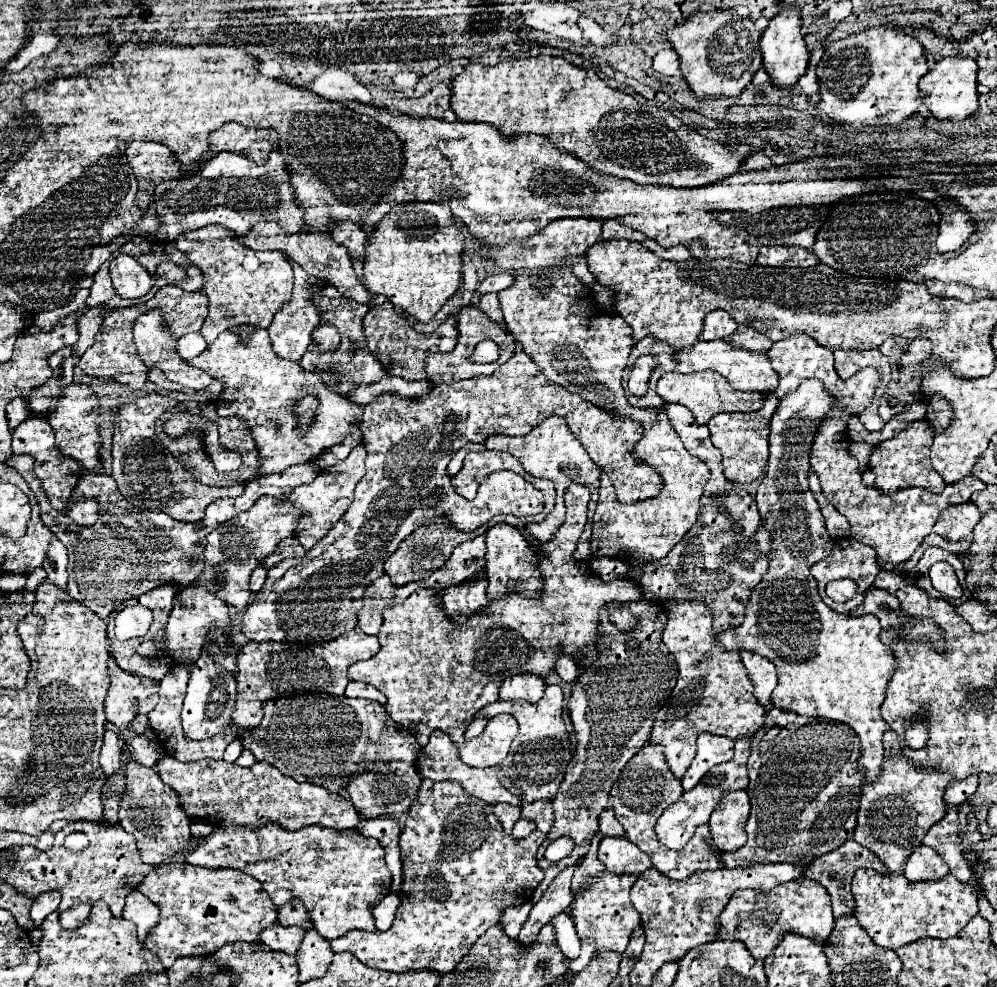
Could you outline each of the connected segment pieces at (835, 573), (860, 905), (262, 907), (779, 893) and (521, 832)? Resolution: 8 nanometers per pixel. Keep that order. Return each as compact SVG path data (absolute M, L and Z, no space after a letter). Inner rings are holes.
M855 538L837 540L837 542L835 542L835 548L833 548L833 554L831 554L827 560L821 560L821 562L817 562L817 564L811 568L811 572L813 572L813 576L815 576L817 584L819 584L819 594L821 594L821 598L823 598L835 612L841 612L841 614L849 614L851 608L855 608L855 606L859 606L859 604L863 602L863 594L865 594L865 590L873 584L873 580L875 580L875 576L879 574L879 570L881 570L881 568L879 568L879 564L877 564L875 548L865 546L865 544L857 542ZM839 578L849 578L849 580L853 580L853 582L857 584L855 596L853 596L851 600L847 600L847 602L833 602L833 600L825 594L825 584L831 582L831 580L839 580Z
M861 868L853 876L855 918L881 948L897 950L921 938L951 938L979 912L979 878L973 874L971 884L961 884L955 876L943 876L929 882L911 882L903 874L881 874ZM865 884L871 884L865 892Z
M173 862L173 864L163 864L155 866L145 880L137 886L139 892L147 894L151 902L159 906L159 922L155 928L147 934L145 948L149 948L153 954L159 956L161 964L169 970L177 958L183 956L203 956L203 954L213 954L225 944L233 942L249 942L249 944L259 944L259 932L277 922L277 908L253 876L247 876L245 872L237 870L209 870L209 868L199 868L191 866L187 862Z
M803 876L799 880L791 880L787 884L775 886L771 892L753 892L753 890L739 890L731 896L725 910L719 914L719 940L739 940L747 946L753 958L767 958L771 950L777 948L781 936L787 932L801 934L811 940L825 942L827 936L835 928L835 918L831 912L831 898L827 890Z
M521 818L521 820L517 820L515 822L515 828L513 828L513 838L523 838L525 834L529 834L529 832L533 832L537 826L535 826L535 822L533 820L527 820L527 818Z

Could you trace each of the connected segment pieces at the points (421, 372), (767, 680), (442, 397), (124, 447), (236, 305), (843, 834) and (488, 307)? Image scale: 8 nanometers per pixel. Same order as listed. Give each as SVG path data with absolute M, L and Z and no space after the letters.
M389 302L381 306L373 306L367 316L363 318L363 330L367 336L367 344L371 354L383 364L389 376L399 376L403 380L427 380L425 376L425 360L429 354L435 352L451 352L457 344L457 316L451 314L435 332L431 334L419 334L413 330L413 326L407 322L407 318L397 312Z
M741 652L743 664L749 670L749 676L755 684L755 698L759 700L761 706L769 708L771 706L771 692L777 686L777 672L775 664L763 656L755 656L753 652Z
M523 350L515 352L509 362L499 366L491 376L475 376L463 382L439 384L427 396L421 398L401 398L393 392L385 392L375 402L365 406L361 430L363 442L367 448L367 472L355 488L355 500L349 510L341 516L341 520L329 530L321 542L311 548L311 552L323 552L319 556L297 560L297 562L279 562L267 574L263 588L253 594L251 606L243 614L241 632L255 642L277 640L277 642L297 642L297 644L325 644L335 636L353 630L357 626L357 612L363 606L357 590L365 588L373 580L383 576L385 560L395 552L401 540L405 540L415 528L425 524L435 516L449 516L451 524L463 532L473 532L485 522L489 522L497 514L513 514L513 516L533 516L543 510L543 494L533 486L525 486L525 482L501 482L501 480L485 480L485 490L477 492L475 500L465 500L455 494L451 480L447 476L447 464L453 454L465 446L465 442L485 442L489 436L523 436L539 426L547 416L561 416L567 420L575 438L589 452L591 460L607 472L613 480L617 496L621 502L633 504L645 498L655 498L661 492L661 476L649 466L639 462L633 456L633 446L643 436L643 428L637 420L615 416L581 396L575 396L563 386L549 382L539 366L527 356Z
M145 394L133 404L125 404L119 408L115 416L115 434L113 434L113 478L121 494L133 502L133 506L149 512L165 512L173 520L179 522L199 522L205 516L205 508L219 500L221 496L239 496L243 492L243 484L231 488L203 486L189 472L185 472L183 464L173 458L163 444L155 436L155 422L167 410L177 404L175 398L163 394Z
M235 244L235 250L209 250L209 252L197 252L197 250L185 250L185 246L179 246L181 252L189 254L189 264L195 264L201 268L205 276L203 292L209 298L209 316L201 328L201 334L207 342L215 340L223 330L239 326L239 324L255 324L261 328L267 328L275 316L277 310L291 298L293 290L293 268L287 262L283 252L253 252L251 248L243 244Z
M779 708L767 712L765 726L767 730L777 726L779 734L763 754L755 750L749 756L749 840L737 852L721 854L725 868L747 862L789 862L805 868L825 852L839 848L855 830L863 784L863 770L857 764L861 744L855 732L841 722L807 718Z
M485 294L479 302L479 308L491 318L491 320L497 320L499 324L505 324L503 322L503 316L501 316L501 308L499 308L499 300L497 300L497 294Z

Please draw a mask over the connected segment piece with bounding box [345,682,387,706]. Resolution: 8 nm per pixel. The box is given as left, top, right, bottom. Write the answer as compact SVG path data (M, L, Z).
M349 682L345 690L345 696L349 696L349 698L371 698L371 700L379 702L381 706L387 704L385 694L381 694L375 686L365 684L365 682Z

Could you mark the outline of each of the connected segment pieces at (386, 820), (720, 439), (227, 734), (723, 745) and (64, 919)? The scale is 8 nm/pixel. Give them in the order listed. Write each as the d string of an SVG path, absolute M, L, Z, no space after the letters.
M381 816L381 818L367 818L357 824L357 830L363 836L373 836L381 842L385 848L385 862L393 874L393 884L391 890L399 892L401 880L403 880L403 868L401 868L401 858L399 858L399 834L401 826L395 818L391 816Z
M771 392L763 408L757 412L747 412L747 414L721 412L709 420L707 428L711 434L711 442L723 452L723 468L725 468L723 474L727 480L735 484L745 484L761 478L769 458L769 422L777 406L779 406L779 398Z
M175 664L167 674L165 678L159 682L159 704L155 706L155 710L149 712L149 722L151 722L151 728L155 730L159 742L163 744L163 750L181 760L181 762L193 762L193 760L203 760L203 758L211 758L211 760L223 760L223 752L225 748L237 738L237 726L231 722L227 724L227 728L211 738L211 740L205 740L205 742L193 742L193 740L187 740L183 738L183 728L181 728L181 704L183 704L183 696L185 696L185 686L187 686L187 680L189 680L189 674L191 674L191 664Z
M699 734L697 738L697 754L687 768L685 776L681 778L681 784L685 790L695 788L695 784L715 766L725 760L733 758L733 742L725 736L715 734Z
M77 904L75 908L67 908L61 912L59 916L59 922L63 928L67 930L73 930L73 928L79 928L87 916L89 916L89 910L91 910L91 904Z

